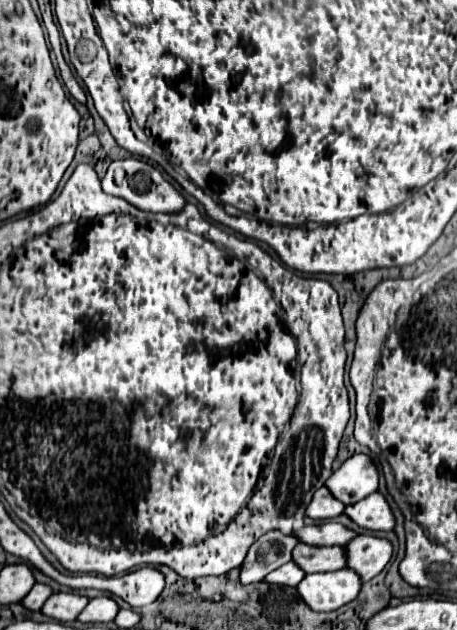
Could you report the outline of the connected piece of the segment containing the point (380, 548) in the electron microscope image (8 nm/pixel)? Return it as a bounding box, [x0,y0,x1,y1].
[347,534,393,582]

